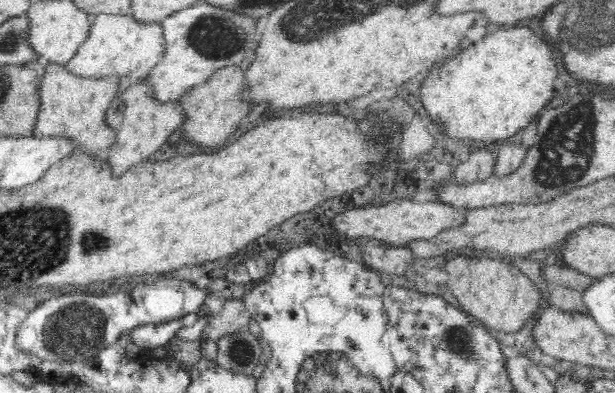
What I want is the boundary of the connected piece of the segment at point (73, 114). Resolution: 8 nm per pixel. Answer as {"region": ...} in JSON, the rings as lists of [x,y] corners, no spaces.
{"region":[[[58,61],[43,62],[43,75],[39,93],[42,97],[42,110],[34,134],[72,135],[82,141],[82,149],[98,153],[114,144],[118,127],[109,122],[109,110],[120,92],[120,75],[82,75],[72,71],[68,63]]]}

